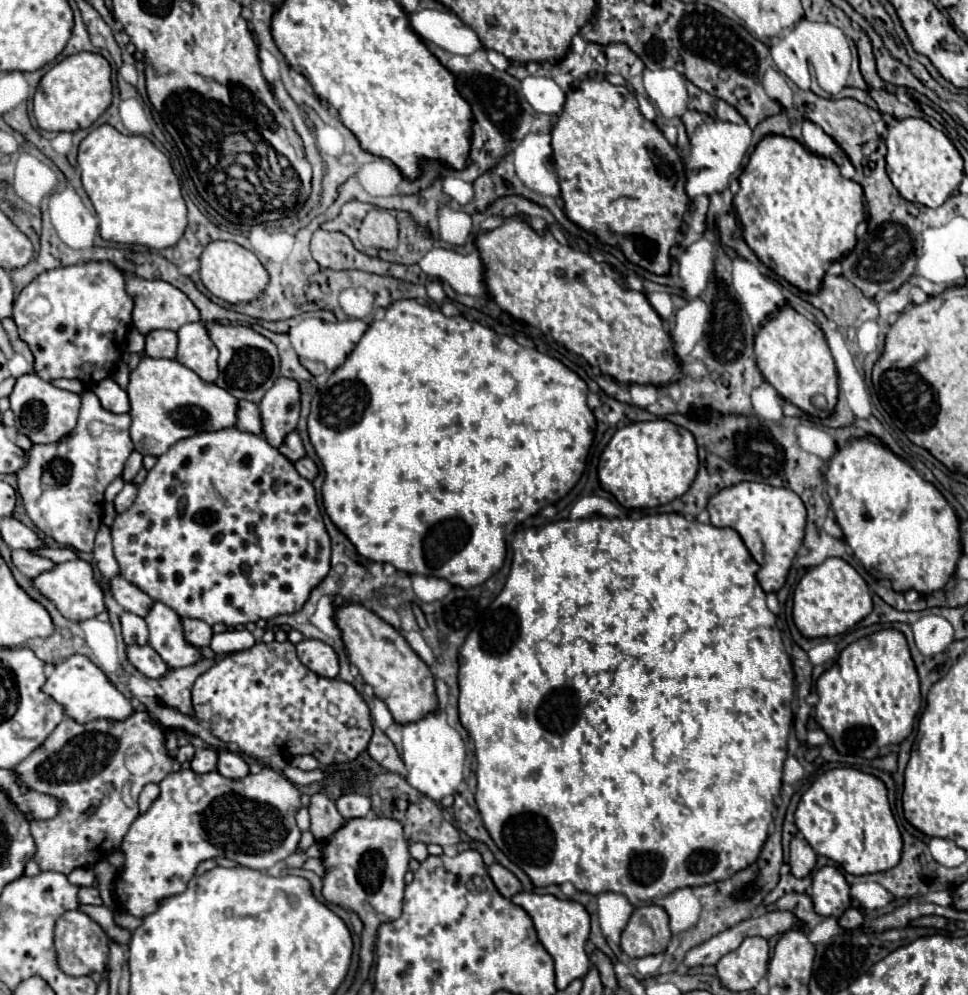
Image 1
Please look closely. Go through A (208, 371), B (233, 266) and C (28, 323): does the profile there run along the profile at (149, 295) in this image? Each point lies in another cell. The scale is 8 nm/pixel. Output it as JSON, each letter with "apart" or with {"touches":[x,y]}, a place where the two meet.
{"A":{"touches":[187,323]},"B":"apart","C":{"touches":[132,299]}}

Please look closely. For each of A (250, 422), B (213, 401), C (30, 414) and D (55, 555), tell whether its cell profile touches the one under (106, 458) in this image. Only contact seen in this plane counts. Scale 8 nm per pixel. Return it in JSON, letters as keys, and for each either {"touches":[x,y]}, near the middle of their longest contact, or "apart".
{"A":"apart","B":{"touches":[129,431]},"C":{"touches":[69,432]},"D":{"touches":[68,548]}}

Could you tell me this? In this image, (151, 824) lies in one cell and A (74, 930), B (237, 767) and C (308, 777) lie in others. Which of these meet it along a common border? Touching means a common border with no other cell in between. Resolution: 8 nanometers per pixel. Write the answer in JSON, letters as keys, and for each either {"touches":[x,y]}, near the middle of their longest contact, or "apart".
{"A":"apart","B":{"touches":[228,777]},"C":{"touches":[290,781]}}

